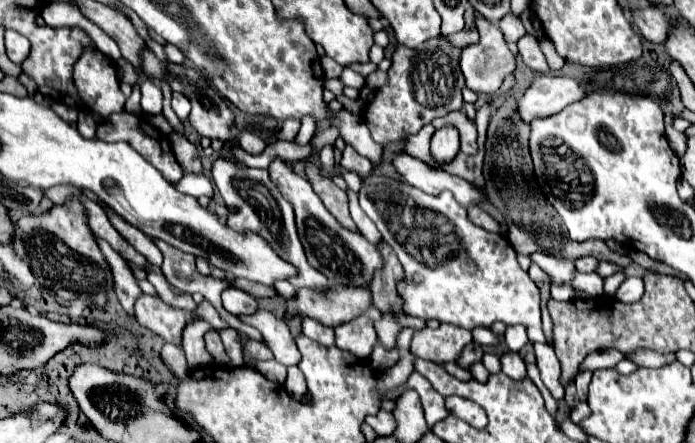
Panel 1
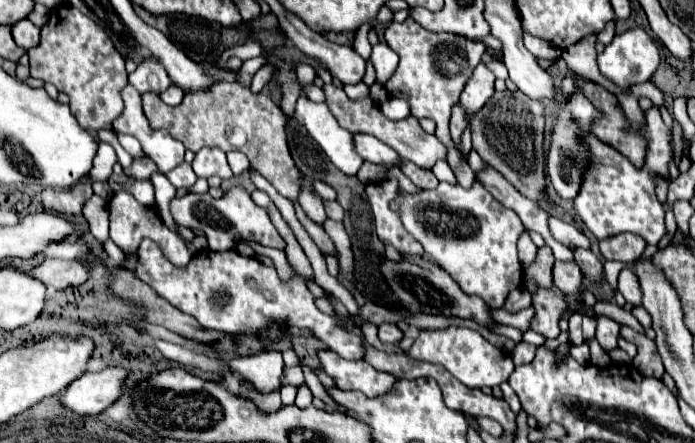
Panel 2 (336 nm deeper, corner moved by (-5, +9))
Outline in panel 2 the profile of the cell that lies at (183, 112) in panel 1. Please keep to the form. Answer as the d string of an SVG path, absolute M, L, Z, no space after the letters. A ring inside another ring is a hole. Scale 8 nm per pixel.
M170 85L164 93L160 93L160 99L166 103L166 105L180 105L182 103L182 97L184 93L180 93L180 89L176 89L176 85Z

